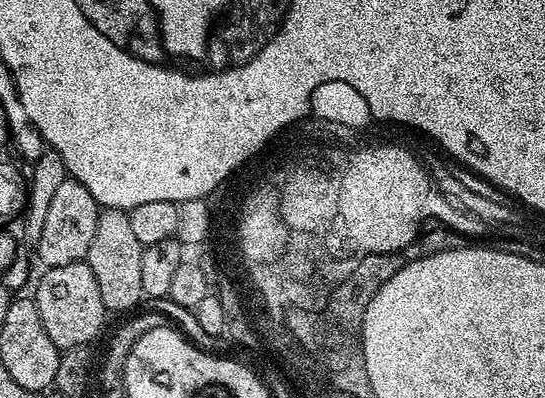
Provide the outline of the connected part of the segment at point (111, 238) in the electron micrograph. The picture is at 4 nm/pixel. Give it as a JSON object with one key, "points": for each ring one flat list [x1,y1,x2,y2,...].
{"points":[[101,207,98,214,98,226,94,230,94,242,90,242,90,250,86,263,94,270,94,278,98,281,98,294,102,294,102,302,109,313,131,313,139,300,145,299,142,290,142,245,130,227,128,212,123,208]]}

